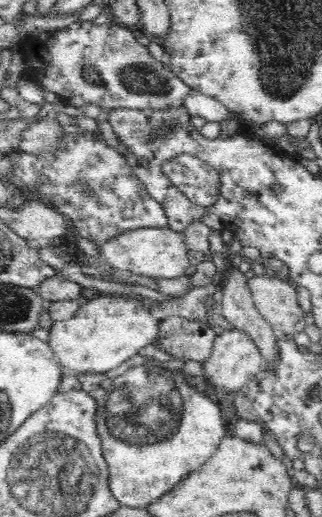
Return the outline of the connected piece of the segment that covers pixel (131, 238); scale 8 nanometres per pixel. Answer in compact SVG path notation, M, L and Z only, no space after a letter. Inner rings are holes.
M167 226L136 227L117 234L108 242L99 245L100 258L110 264L112 270L131 272L136 276L148 278L175 279L184 275L191 259L189 248L182 233L174 232Z

